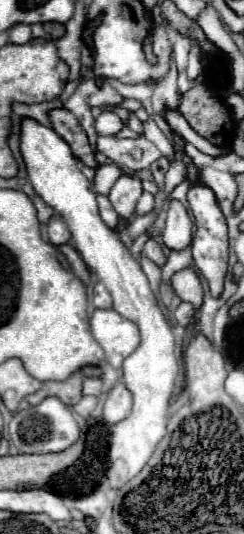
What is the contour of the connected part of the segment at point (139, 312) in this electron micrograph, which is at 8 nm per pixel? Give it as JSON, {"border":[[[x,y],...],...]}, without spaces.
{"border":[[[22,117],[20,153],[24,157],[28,179],[34,191],[44,199],[46,205],[54,209],[58,217],[64,219],[78,253],[110,291],[114,299],[114,309],[132,323],[136,323],[140,329],[142,341],[122,367],[124,383],[134,395],[132,413],[112,427],[112,441],[108,451],[106,477],[112,489],[120,489],[120,483],[130,481],[142,471],[158,441],[164,437],[168,421],[168,401],[172,397],[174,379],[178,373],[178,361],[174,357],[174,335],[154,299],[154,293],[148,285],[144,271],[140,269],[140,263],[130,257],[120,237],[98,217],[92,183],[78,169],[76,157],[72,155],[68,143],[56,131],[52,131],[52,127],[46,127],[30,117]]]}

